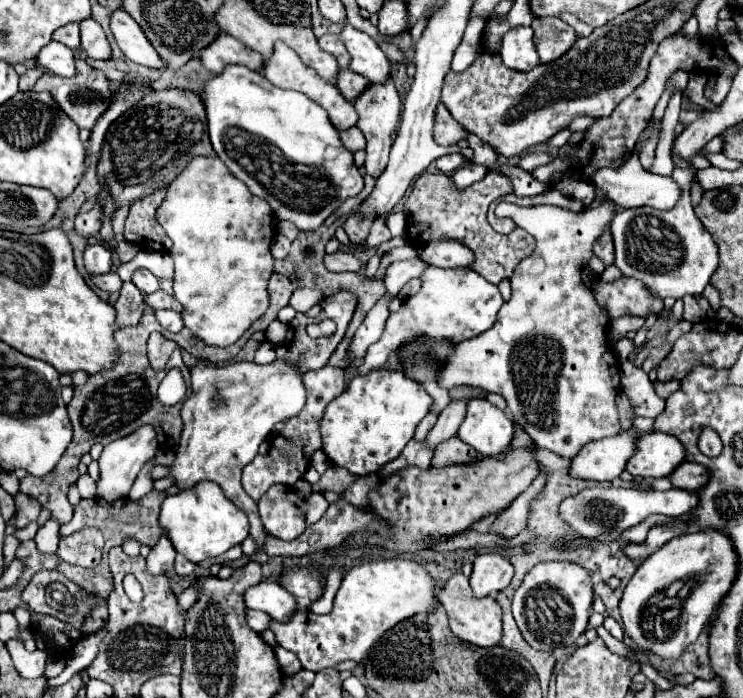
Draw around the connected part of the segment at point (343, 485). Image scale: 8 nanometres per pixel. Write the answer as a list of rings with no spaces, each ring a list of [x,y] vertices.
[[[330,465],[319,481],[311,485],[312,492],[334,491],[336,493],[347,490],[360,477],[351,474],[344,468]]]

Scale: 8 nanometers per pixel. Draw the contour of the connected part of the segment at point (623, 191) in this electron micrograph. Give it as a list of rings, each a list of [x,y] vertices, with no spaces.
[[[633,150],[627,164],[623,164],[621,168],[617,170],[609,170],[609,168],[603,168],[601,172],[597,172],[597,180],[595,180],[595,186],[605,192],[607,198],[611,198],[617,206],[621,208],[637,208],[637,206],[651,206],[651,208],[659,208],[659,210],[671,210],[677,200],[681,198],[681,188],[679,184],[673,180],[673,176],[659,176],[651,174],[647,170],[641,168],[641,162],[639,162],[639,152]]]

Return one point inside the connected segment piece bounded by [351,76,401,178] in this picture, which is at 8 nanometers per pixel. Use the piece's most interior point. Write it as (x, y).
(379, 106)

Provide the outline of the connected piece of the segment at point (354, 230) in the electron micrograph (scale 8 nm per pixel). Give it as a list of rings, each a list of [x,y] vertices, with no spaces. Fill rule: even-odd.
[[[359,212],[345,220],[345,232],[347,232],[349,240],[365,240],[369,236],[371,226],[373,226],[373,222],[369,218],[359,216]]]

